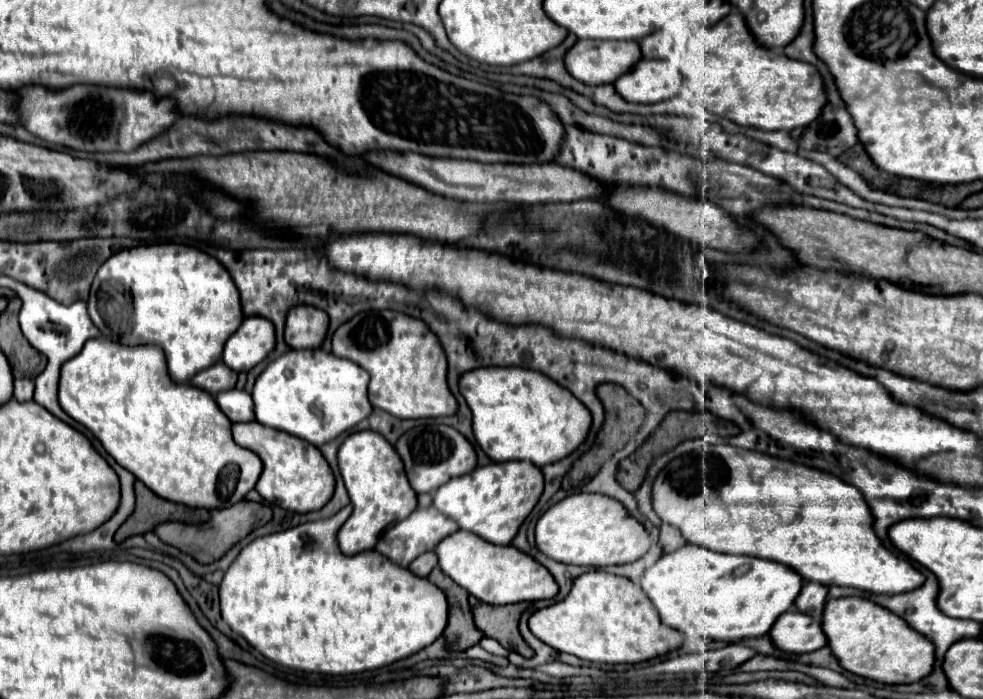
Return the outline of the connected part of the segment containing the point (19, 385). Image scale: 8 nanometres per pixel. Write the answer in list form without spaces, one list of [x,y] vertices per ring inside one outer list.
[[[22,378],[22,380],[14,382],[14,398],[16,400],[28,402],[28,400],[32,400],[32,396],[34,396],[34,382],[32,380]]]

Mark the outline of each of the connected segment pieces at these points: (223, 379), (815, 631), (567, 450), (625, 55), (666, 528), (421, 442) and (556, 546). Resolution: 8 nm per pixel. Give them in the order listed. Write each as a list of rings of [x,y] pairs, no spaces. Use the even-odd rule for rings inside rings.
[[[218,362],[218,364],[198,372],[190,382],[210,394],[218,394],[224,390],[232,390],[238,382],[238,374],[234,370],[230,370],[226,364]]]
[[[790,610],[782,614],[770,630],[772,642],[786,652],[814,652],[828,644],[822,624],[816,624],[812,616],[800,616],[800,612]]]
[[[476,368],[460,378],[460,392],[474,416],[474,436],[494,462],[528,460],[540,468],[554,464],[572,454],[592,426],[592,414],[572,392],[530,368]]]
[[[578,40],[568,52],[566,52],[566,70],[580,82],[598,86],[598,84],[614,84],[632,64],[636,64],[642,58],[640,46],[634,40]]]
[[[670,524],[660,526],[660,546],[664,552],[674,552],[676,548],[684,546],[686,540],[680,536],[678,528],[672,528]]]
[[[432,424],[432,426],[416,426],[400,436],[396,442],[396,450],[404,462],[408,480],[418,494],[436,492],[442,484],[456,476],[464,476],[476,468],[476,452],[474,446],[452,426]]]
[[[572,494],[554,504],[536,524],[536,546],[548,558],[578,566],[614,566],[642,558],[650,548],[650,534],[628,514],[622,502],[604,494]]]

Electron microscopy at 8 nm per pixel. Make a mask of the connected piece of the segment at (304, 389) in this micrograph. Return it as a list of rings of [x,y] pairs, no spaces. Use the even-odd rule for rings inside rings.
[[[320,348],[318,350],[290,350],[284,356],[270,362],[268,368],[260,374],[260,378],[254,384],[252,398],[256,406],[254,408],[256,420],[270,428],[284,430],[292,436],[298,436],[314,446],[322,446],[372,414],[372,404],[368,400],[368,380],[370,376],[368,372],[364,372],[364,368],[360,368],[358,364],[346,358],[328,354]]]

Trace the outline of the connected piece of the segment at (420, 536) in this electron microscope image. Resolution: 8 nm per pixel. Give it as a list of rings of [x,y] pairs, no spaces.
[[[418,508],[414,510],[406,520],[394,524],[392,528],[388,528],[384,532],[384,536],[380,538],[380,542],[376,544],[376,550],[380,554],[384,554],[386,558],[390,558],[392,562],[408,568],[408,564],[418,558],[420,554],[434,550],[446,536],[454,534],[458,530],[458,524],[454,520],[448,520],[448,516],[444,516],[442,512],[436,512],[436,508]]]

